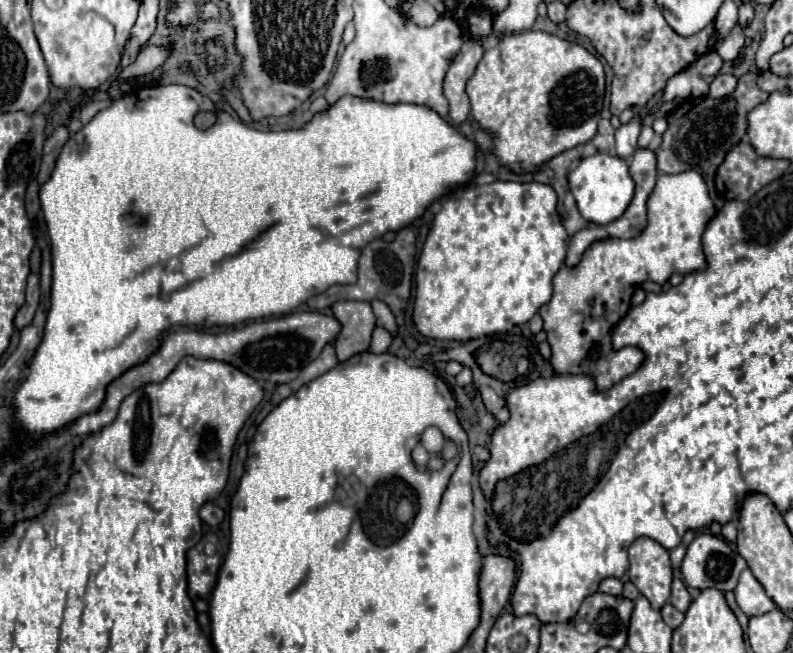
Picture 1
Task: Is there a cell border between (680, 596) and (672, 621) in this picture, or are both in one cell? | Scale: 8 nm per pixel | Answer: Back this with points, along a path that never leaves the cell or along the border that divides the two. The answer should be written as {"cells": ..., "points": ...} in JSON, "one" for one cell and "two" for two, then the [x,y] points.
{"cells":"two","points":[[669,601],[670,604],[674,606],[674,608],[677,608],[680,612],[684,613]]}

